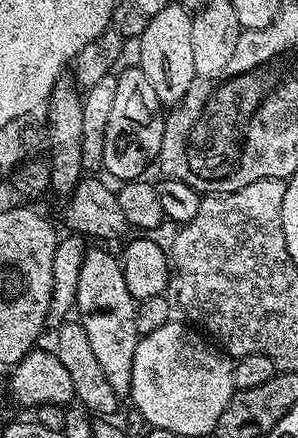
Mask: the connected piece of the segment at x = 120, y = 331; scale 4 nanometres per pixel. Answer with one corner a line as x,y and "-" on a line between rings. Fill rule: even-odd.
87,249
80,268
76,310
83,314
80,321
84,332
88,332
88,344
92,344
92,353
104,368
104,376
108,376
112,392
120,400
129,399
134,389
134,357
140,335
136,300
128,292
128,284
124,284
122,264
115,255
113,258
106,250

